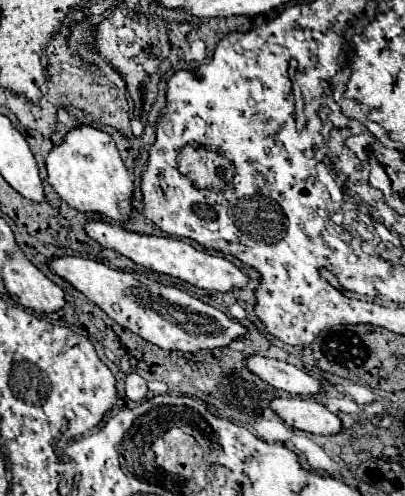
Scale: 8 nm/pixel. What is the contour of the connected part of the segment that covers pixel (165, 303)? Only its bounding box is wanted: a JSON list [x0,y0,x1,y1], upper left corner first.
[49,257,247,351]

